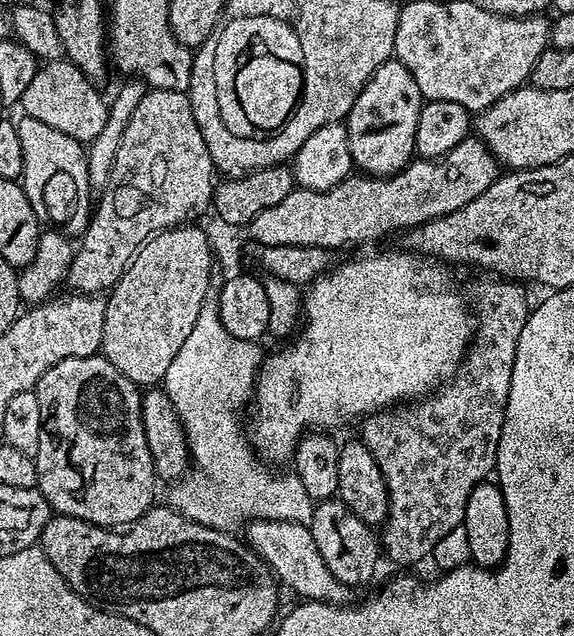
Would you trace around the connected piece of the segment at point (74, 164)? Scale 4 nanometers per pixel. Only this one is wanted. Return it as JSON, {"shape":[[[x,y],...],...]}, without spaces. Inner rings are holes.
{"shape":[[[21,116],[16,121],[16,130],[22,143],[22,175],[19,182],[24,186],[26,199],[30,199],[36,216],[53,230],[68,235],[83,234],[94,212],[94,186],[88,178],[85,146],[33,117]]]}

